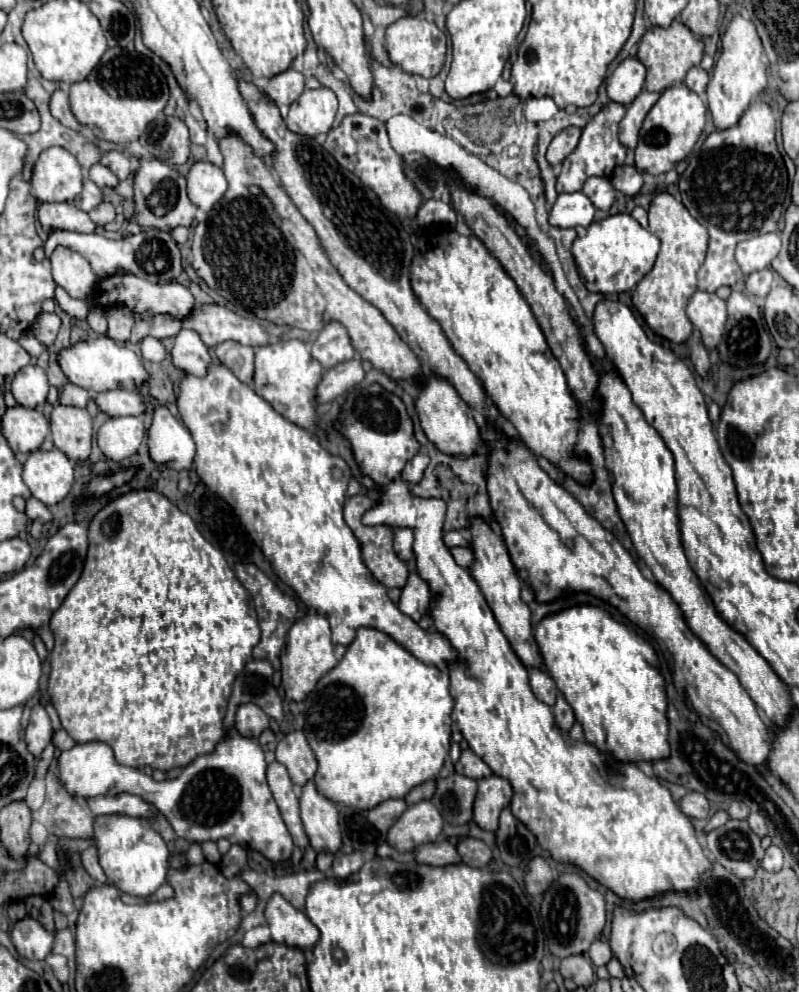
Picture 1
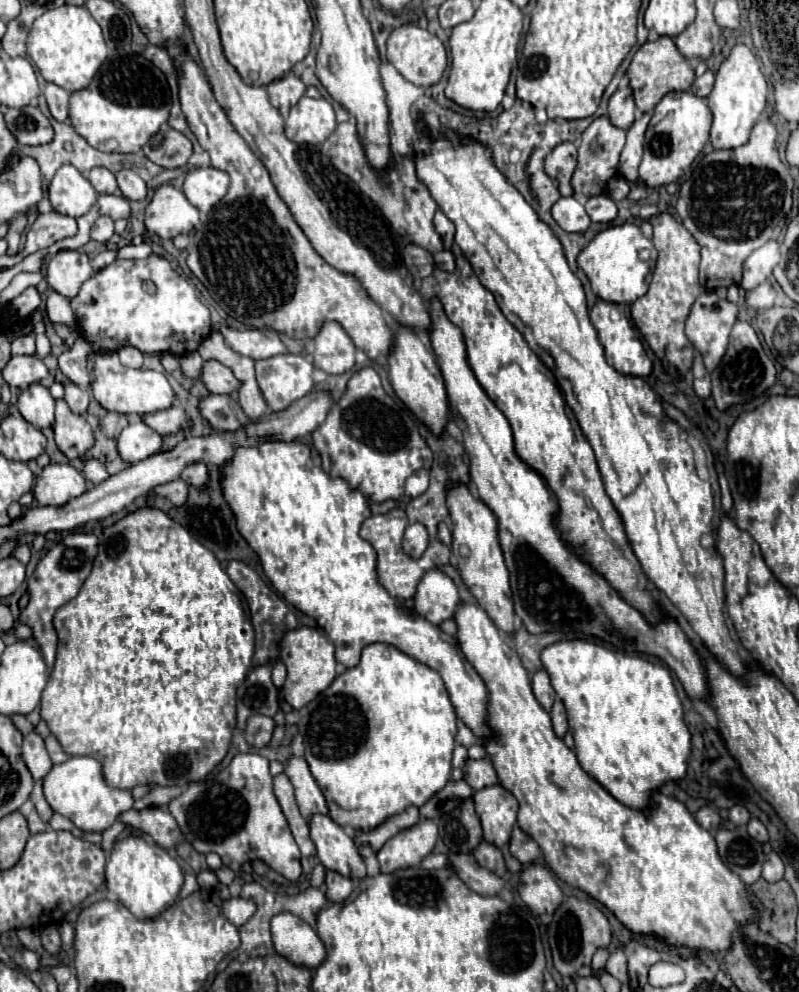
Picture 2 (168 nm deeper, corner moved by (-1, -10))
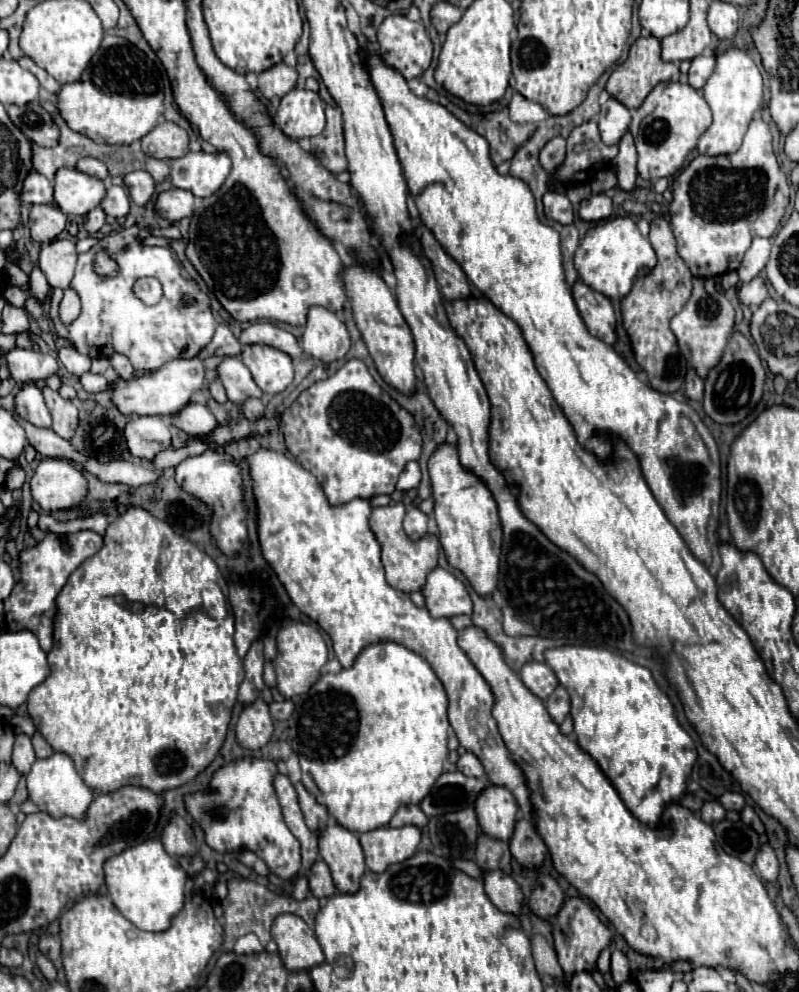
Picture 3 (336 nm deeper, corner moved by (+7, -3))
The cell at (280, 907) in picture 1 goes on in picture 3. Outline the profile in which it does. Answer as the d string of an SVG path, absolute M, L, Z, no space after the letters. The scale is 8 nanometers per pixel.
M291 913L279 915L273 921L271 937L279 947L279 955L285 967L293 973L305 971L305 969L309 971L311 967L325 961L315 933L297 915L291 915Z

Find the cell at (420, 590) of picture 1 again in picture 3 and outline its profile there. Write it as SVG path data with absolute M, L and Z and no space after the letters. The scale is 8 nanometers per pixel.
M441 567L429 573L423 595L427 599L427 609L433 617L471 615L473 611L473 601L465 583Z

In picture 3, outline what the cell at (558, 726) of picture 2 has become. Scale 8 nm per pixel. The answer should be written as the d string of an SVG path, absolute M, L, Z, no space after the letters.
M559 685L559 687L551 693L551 697L547 699L545 707L549 709L553 721L563 723L563 719L569 715L569 693L565 691L565 687Z

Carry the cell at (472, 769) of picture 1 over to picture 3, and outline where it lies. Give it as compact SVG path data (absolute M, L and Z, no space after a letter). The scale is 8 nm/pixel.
M465 753L465 755L461 755L459 761L457 761L457 769L459 769L461 773L465 773L467 777L479 777L479 779L485 777L483 765L481 765L481 761L479 761L473 753Z

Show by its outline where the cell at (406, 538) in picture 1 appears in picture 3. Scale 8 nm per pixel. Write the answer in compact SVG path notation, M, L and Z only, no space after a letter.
M411 505L407 509L403 529L405 533L409 533L409 537L413 537L413 541L417 541L417 537L423 537L427 533L427 521L429 517L417 505Z

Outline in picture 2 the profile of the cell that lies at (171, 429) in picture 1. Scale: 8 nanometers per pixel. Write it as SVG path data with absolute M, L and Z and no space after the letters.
M201 462L189 464L183 472L181 472L181 480L185 480L187 484L193 484L197 488L203 488L207 482L207 466Z

